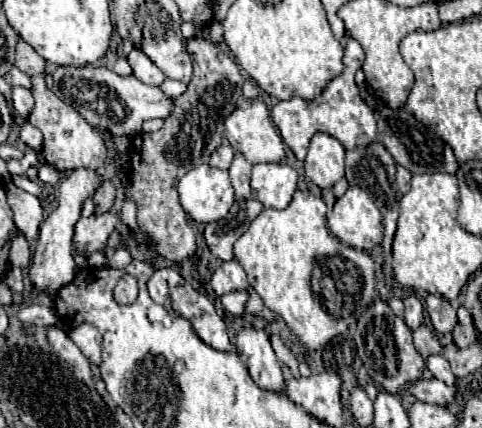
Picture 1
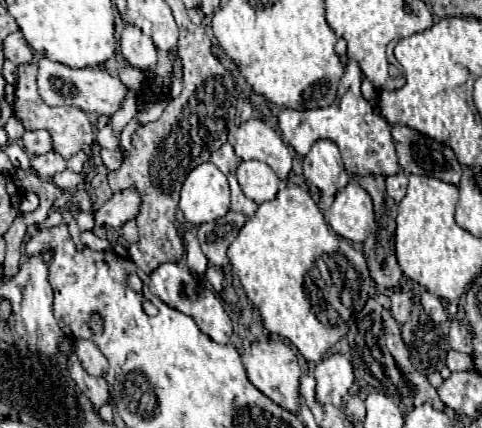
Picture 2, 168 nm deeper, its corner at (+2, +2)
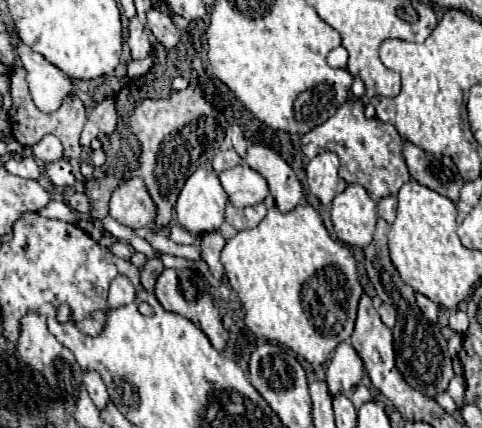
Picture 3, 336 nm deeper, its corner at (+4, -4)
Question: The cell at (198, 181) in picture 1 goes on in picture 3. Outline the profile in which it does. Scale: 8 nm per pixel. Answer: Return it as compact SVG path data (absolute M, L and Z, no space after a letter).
M199 167L183 185L177 203L177 223L189 233L217 231L223 223L227 193L215 171Z

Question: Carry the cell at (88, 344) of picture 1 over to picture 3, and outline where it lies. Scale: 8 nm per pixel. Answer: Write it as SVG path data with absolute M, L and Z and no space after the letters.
M85 369L85 371L83 371L83 383L85 383L85 387L87 387L89 397L93 399L93 403L95 403L99 409L109 403L109 395L107 395L105 383L103 383L103 379L101 379L101 375L99 375L97 371Z

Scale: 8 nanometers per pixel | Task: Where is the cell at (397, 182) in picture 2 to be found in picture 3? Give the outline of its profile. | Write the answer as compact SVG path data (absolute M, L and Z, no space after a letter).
M383 197L379 203L377 203L377 209L379 209L379 215L387 221L387 223L393 223L395 219L395 213L397 213L397 197Z

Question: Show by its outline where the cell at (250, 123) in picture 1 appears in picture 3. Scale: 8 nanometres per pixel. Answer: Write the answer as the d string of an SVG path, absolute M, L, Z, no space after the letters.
M251 143L243 161L267 179L271 197L275 199L275 205L281 207L281 211L291 211L297 203L301 203L301 183L279 153L261 143Z

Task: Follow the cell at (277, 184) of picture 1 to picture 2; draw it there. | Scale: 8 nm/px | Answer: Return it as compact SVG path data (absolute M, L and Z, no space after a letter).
M241 161L237 167L237 181L245 197L253 199L255 203L271 201L277 195L281 183L275 171L263 161Z

